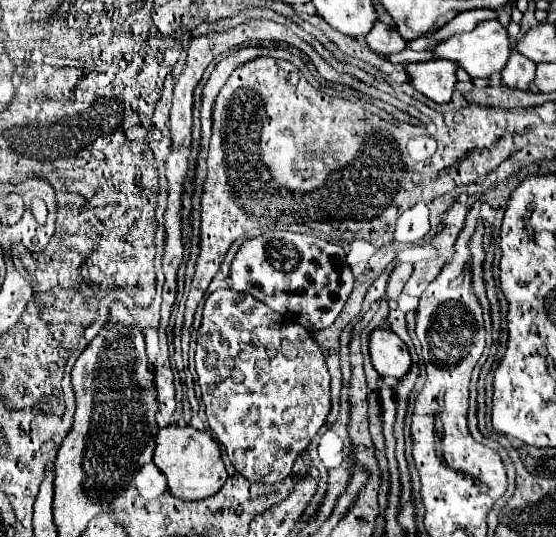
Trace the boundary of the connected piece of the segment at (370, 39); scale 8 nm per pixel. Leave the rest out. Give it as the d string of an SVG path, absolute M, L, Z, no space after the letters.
M375 22L375 26L371 28L371 32L365 36L365 42L367 46L377 52L377 54L395 54L395 52L401 52L405 50L407 42L399 36L399 32L389 26L389 24L383 24L383 22Z

